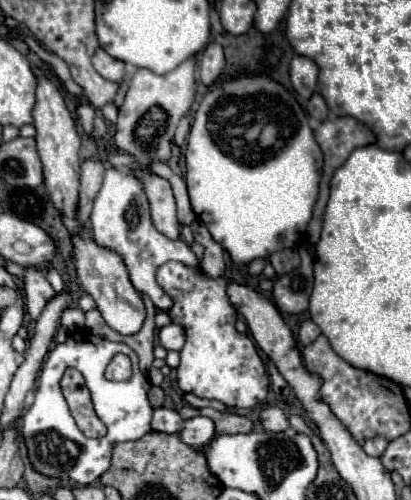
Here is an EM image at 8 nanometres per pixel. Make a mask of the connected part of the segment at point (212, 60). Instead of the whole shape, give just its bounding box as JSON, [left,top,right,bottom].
[199,42,225,86]

